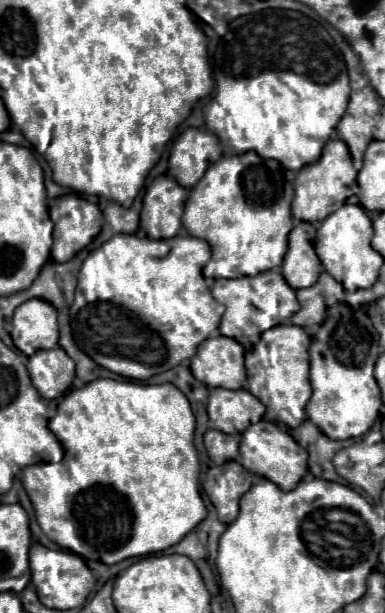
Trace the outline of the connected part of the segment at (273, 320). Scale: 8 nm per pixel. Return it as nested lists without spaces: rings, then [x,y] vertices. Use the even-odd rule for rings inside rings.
[[[266,271],[242,279],[216,279],[212,285],[212,295],[226,307],[220,323],[220,333],[236,339],[238,343],[242,343],[244,349],[252,349],[260,333],[283,323],[300,309],[296,291],[286,285],[286,279],[278,271]],[[242,299],[246,299],[248,303],[244,303]]]

